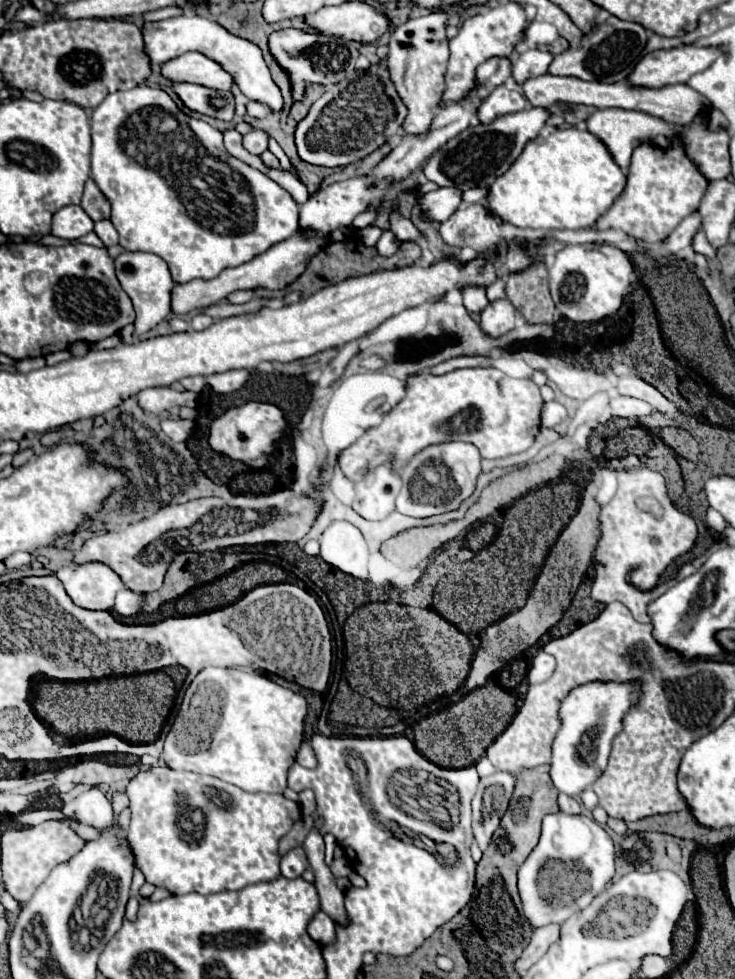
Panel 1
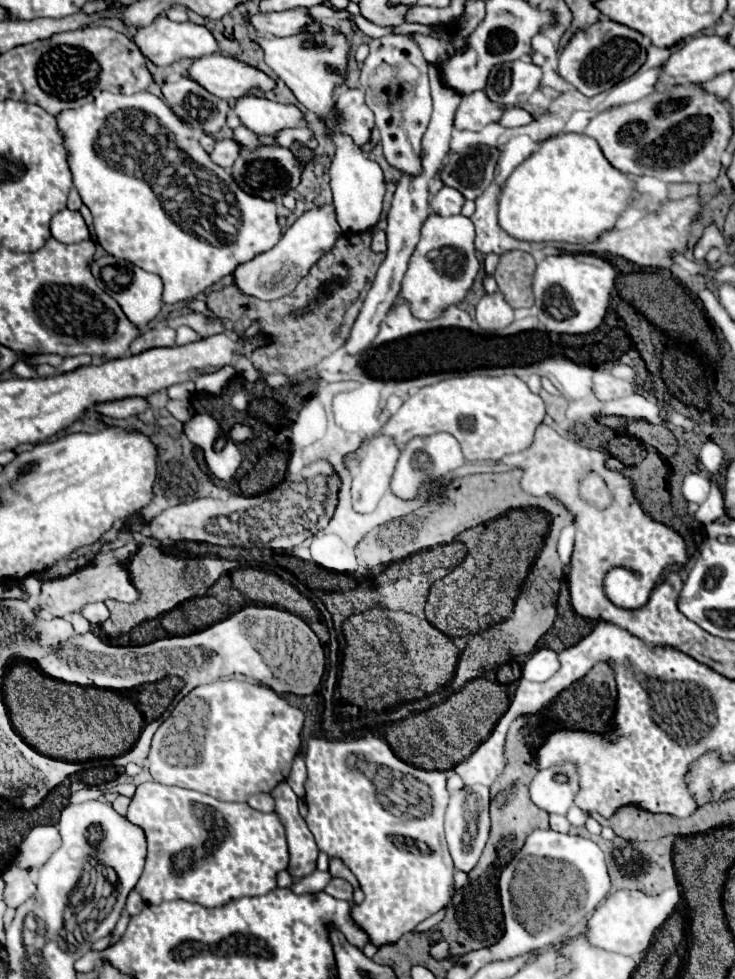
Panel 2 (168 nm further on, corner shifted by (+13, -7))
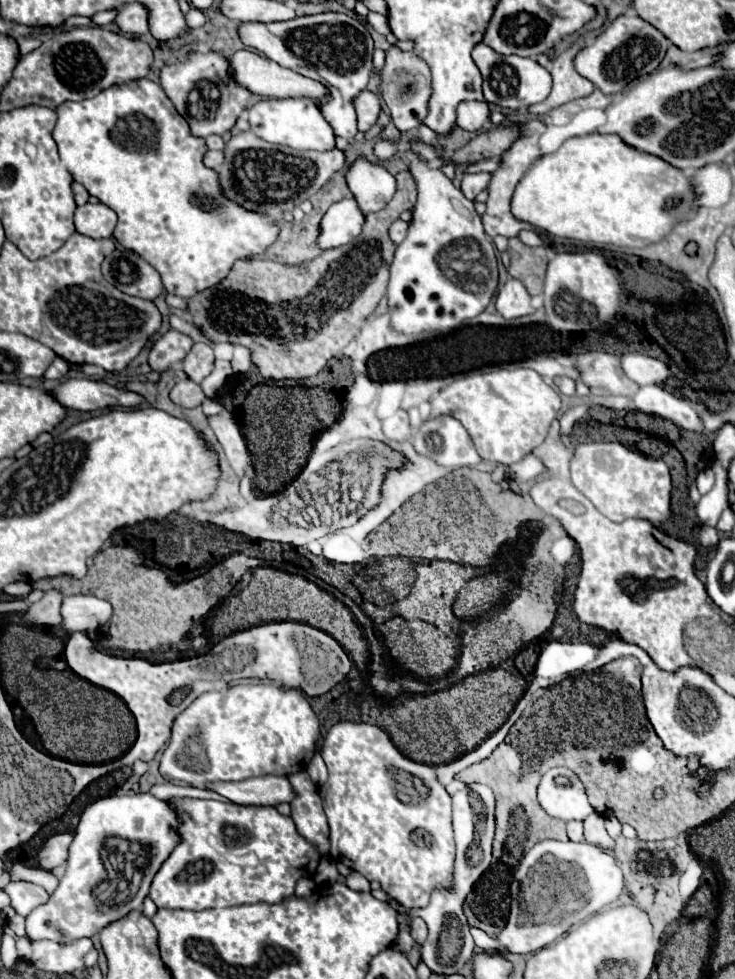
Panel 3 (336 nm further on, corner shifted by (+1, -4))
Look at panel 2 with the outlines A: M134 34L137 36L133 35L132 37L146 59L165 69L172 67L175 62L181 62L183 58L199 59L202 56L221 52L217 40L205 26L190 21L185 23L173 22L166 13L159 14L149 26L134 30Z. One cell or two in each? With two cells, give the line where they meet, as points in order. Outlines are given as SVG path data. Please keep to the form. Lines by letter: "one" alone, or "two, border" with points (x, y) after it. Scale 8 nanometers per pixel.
A: one

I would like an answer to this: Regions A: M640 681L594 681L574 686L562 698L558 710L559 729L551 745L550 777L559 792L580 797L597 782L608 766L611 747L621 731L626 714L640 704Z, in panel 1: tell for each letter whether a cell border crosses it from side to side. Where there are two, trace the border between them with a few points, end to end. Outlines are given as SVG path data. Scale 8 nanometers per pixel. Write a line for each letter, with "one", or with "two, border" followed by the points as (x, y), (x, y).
A: one

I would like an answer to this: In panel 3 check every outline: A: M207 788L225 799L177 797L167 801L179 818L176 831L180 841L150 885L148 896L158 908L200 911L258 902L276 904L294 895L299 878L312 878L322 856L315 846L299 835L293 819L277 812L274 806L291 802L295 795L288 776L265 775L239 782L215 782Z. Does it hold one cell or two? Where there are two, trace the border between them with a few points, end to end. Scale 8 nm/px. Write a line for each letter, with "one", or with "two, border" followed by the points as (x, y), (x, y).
A: two, border (224, 799), (237, 804), (273, 806)

